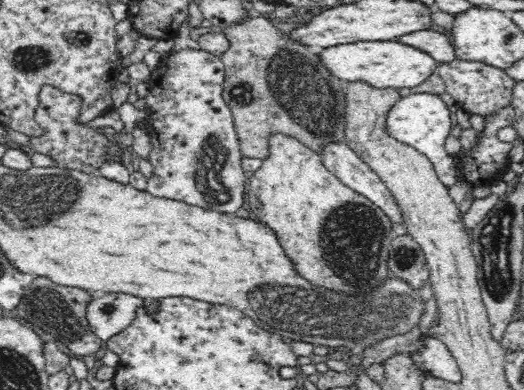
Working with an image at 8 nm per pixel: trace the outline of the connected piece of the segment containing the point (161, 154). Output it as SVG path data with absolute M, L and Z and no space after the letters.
M185 48L177 51L171 51L162 57L160 64L150 73L149 93L146 96L146 117L149 118L151 123L151 131L149 137L151 137L152 151L149 155L149 161L154 166L153 177L148 179L146 191L155 197L165 199L175 199L177 201L183 201L188 205L196 207L206 208L207 210L213 209L213 211L221 211L222 213L235 214L236 211L243 208L243 195L245 195L245 171L242 169L243 155L239 151L239 140L237 139L237 132L235 131L235 124L233 124L233 114L229 110L229 106L225 103L221 95L221 87L223 87L223 79L225 79L224 65L221 61L221 57L213 55L208 51L203 51L194 48Z

